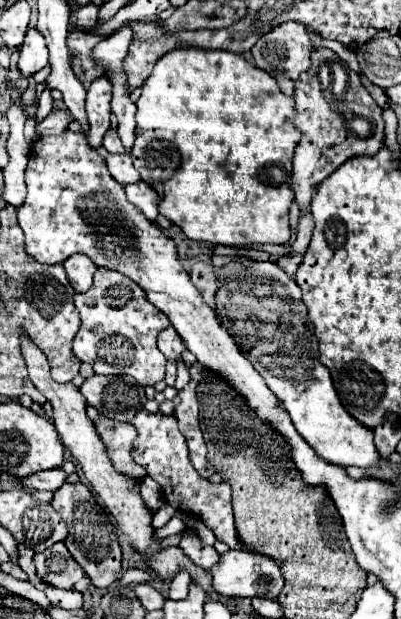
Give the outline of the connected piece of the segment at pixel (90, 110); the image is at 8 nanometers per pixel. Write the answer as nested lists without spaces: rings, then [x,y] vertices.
[[[107,78],[95,80],[87,90],[87,142],[91,148],[101,146],[111,118],[111,82]]]

